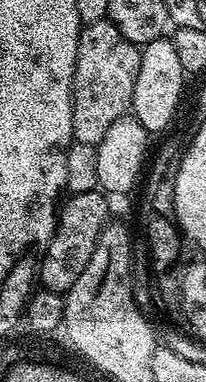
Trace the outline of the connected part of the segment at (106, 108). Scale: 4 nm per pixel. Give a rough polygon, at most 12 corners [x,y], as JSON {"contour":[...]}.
{"contour":[[81,28],[72,139],[100,145],[131,110],[141,46]]}

